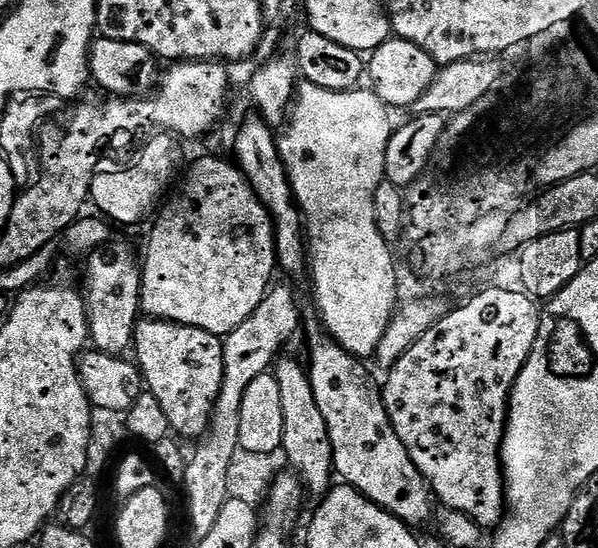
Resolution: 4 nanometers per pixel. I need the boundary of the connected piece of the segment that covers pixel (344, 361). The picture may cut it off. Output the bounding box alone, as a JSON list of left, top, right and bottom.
[304,319,431,526]

